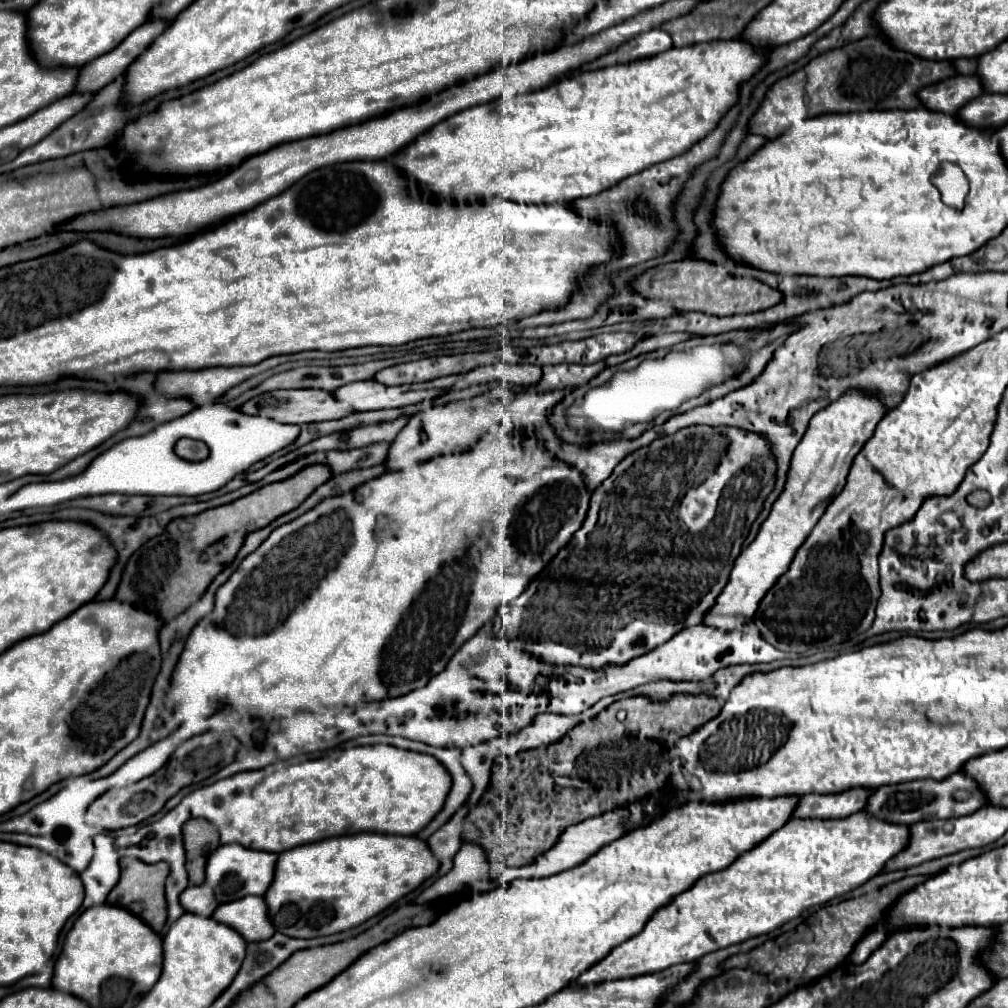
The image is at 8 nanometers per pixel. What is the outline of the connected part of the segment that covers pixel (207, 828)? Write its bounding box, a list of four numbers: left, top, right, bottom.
[183,818,219,886]

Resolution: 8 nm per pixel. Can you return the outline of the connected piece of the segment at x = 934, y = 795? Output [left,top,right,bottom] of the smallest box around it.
[865,770,987,824]

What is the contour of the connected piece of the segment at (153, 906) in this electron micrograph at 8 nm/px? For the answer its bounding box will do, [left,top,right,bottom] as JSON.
[107,858,169,932]

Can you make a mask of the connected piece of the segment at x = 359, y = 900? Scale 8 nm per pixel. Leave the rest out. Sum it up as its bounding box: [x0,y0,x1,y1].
[265,832,439,938]

